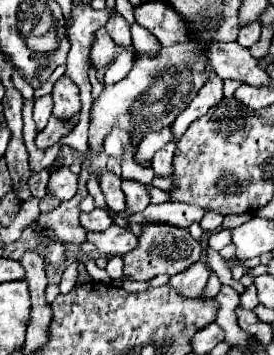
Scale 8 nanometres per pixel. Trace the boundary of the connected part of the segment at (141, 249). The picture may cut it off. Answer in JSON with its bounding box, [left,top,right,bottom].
[123,223,201,281]

